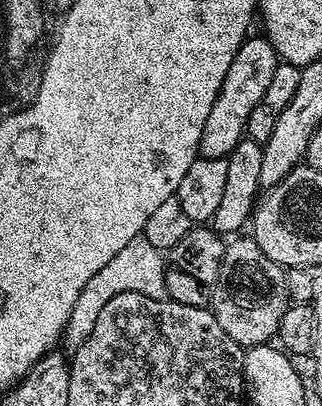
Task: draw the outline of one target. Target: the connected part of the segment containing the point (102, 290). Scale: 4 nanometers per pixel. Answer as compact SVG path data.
M143 235L128 242L128 246L124 246L124 250L120 250L120 254L116 254L116 258L108 262L108 266L103 266L95 276L88 278L84 290L80 290L80 298L76 298L76 306L72 306L72 314L68 318L60 341L61 347L67 353L75 352L84 342L84 338L92 334L92 326L96 326L96 318L100 318L100 310L104 310L104 306L112 302L116 294L125 292L142 292L148 298L167 299L166 261L163 253L159 252L156 246L152 246L152 242L148 242Z

